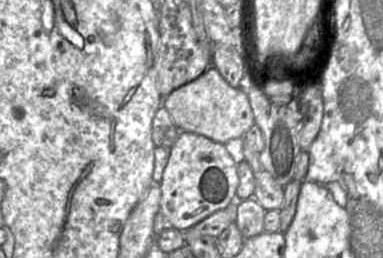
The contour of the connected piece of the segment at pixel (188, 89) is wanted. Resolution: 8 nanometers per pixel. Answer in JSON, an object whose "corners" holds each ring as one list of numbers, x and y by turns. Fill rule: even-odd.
{"corners":[[211,65,198,78,163,98,162,106,166,108,180,131,199,134,221,144,232,139,242,139,255,124,253,111,244,89,231,87]]}

